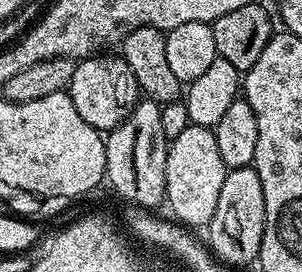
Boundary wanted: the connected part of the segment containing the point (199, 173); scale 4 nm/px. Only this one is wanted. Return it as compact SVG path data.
M189 123L178 138L170 141L166 154L164 198L166 208L173 212L169 213L186 228L207 229L214 218L214 209L218 207L218 193L222 190L222 182L226 182L228 170L220 157L215 131Z

